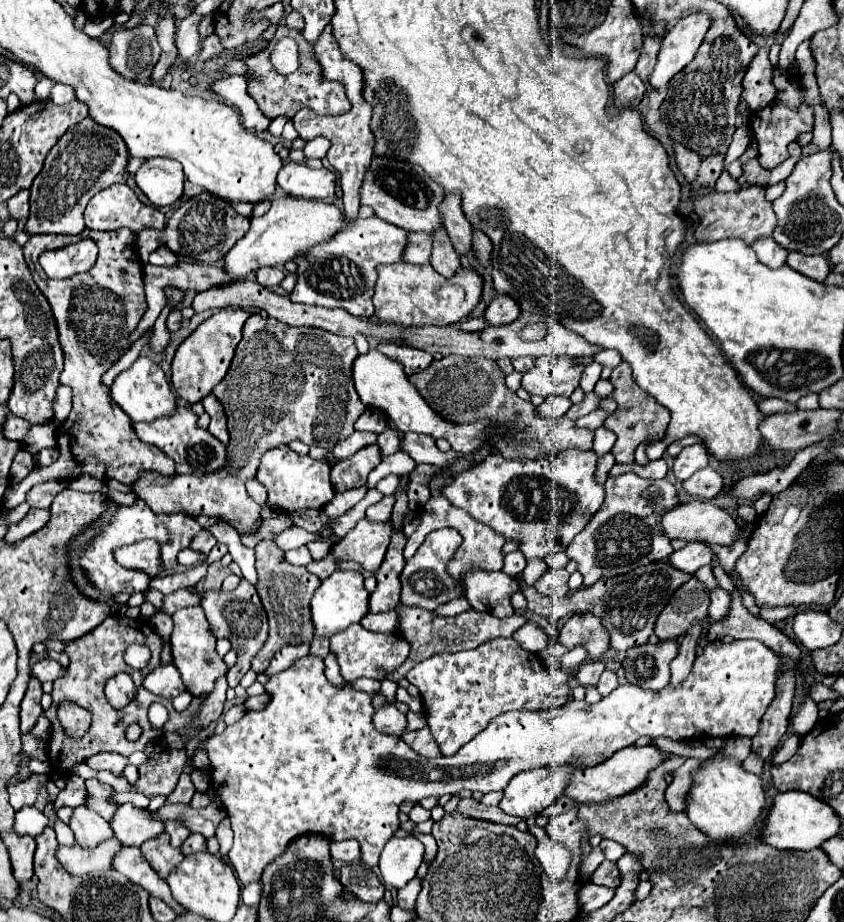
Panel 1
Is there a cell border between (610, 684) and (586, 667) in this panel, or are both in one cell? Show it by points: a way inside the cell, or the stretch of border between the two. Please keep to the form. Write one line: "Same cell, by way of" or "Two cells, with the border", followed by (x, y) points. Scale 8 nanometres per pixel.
Two cells, with the border (596, 688), (600, 680), (600, 675), (606, 669)

